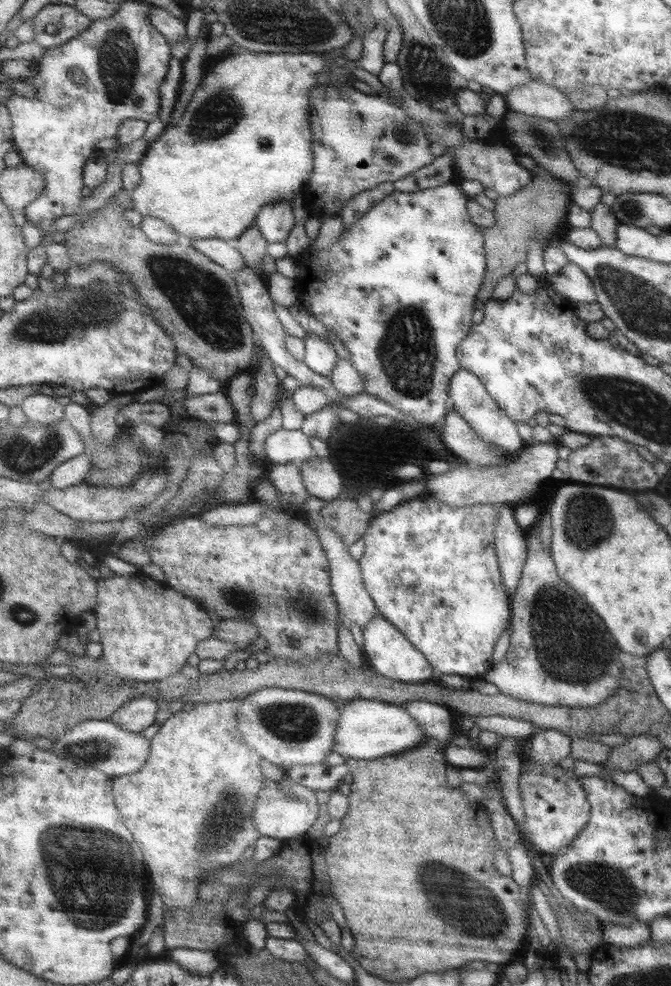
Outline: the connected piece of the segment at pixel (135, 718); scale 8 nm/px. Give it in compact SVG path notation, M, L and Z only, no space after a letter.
M148 695L135 698L120 708L110 719L132 732L143 733L156 724L160 702L160 699Z

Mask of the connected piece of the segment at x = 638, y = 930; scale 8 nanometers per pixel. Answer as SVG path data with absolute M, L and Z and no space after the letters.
M635 922L630 926L620 924L605 924L603 942L612 946L627 946L636 948L650 940L650 925L648 922Z

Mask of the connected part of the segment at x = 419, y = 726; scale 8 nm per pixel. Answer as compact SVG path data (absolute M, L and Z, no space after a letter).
M358 699L346 702L337 734L334 752L350 759L376 760L388 755L398 755L426 745L430 740L423 724L405 705L381 700Z

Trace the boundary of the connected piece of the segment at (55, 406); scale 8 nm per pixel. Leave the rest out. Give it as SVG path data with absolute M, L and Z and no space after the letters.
M38 393L29 396L22 405L29 419L44 424L58 424L66 418L66 406L60 404L56 397Z

